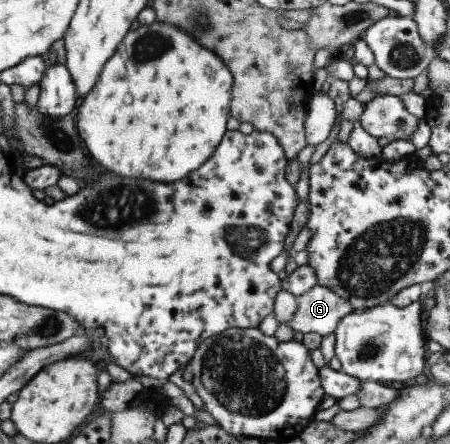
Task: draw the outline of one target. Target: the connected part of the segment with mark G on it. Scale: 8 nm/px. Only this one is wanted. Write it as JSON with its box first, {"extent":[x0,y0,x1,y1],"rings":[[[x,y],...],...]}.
{"extent":[287,284,353,335],"rings":[[[315,284],[298,295],[298,306],[287,326],[299,333],[315,332],[319,335],[331,333],[337,322],[353,311],[345,299],[335,295],[328,287]]]}

